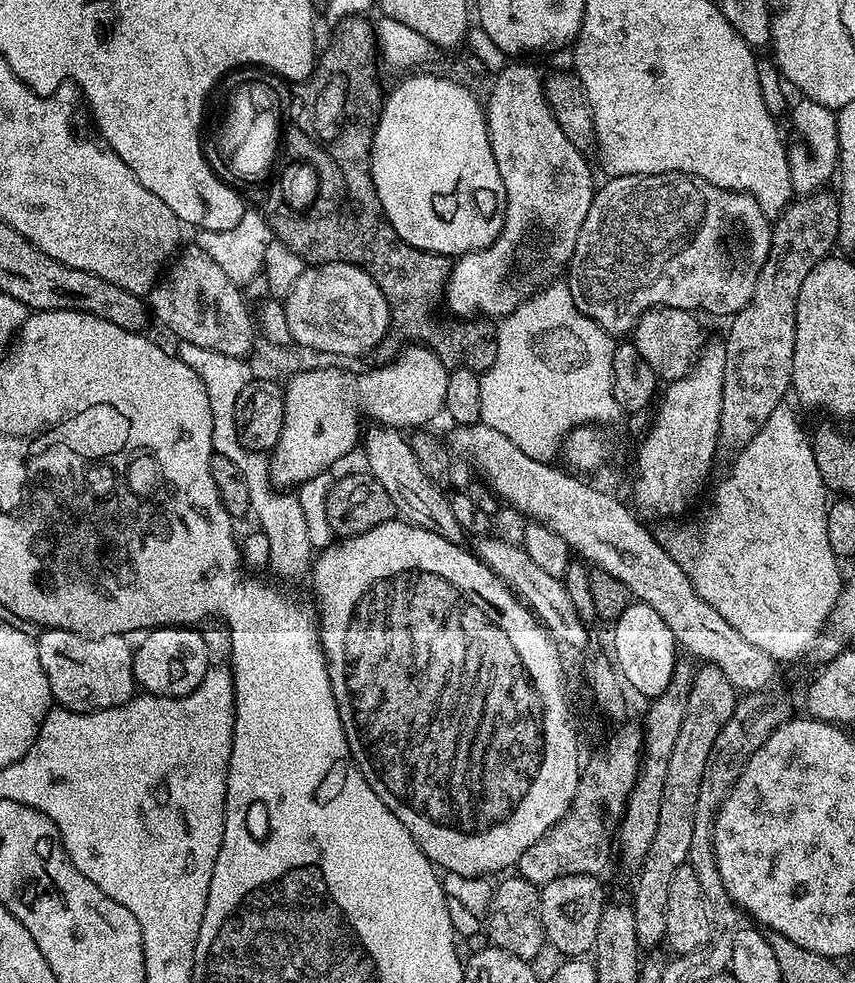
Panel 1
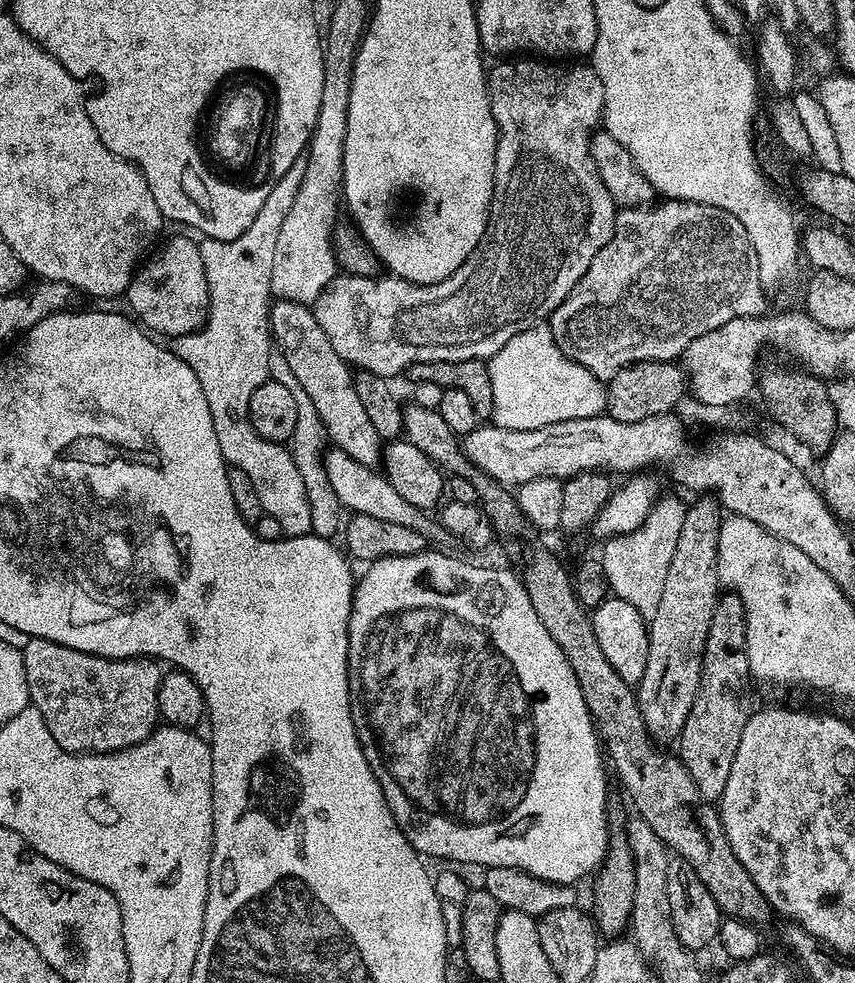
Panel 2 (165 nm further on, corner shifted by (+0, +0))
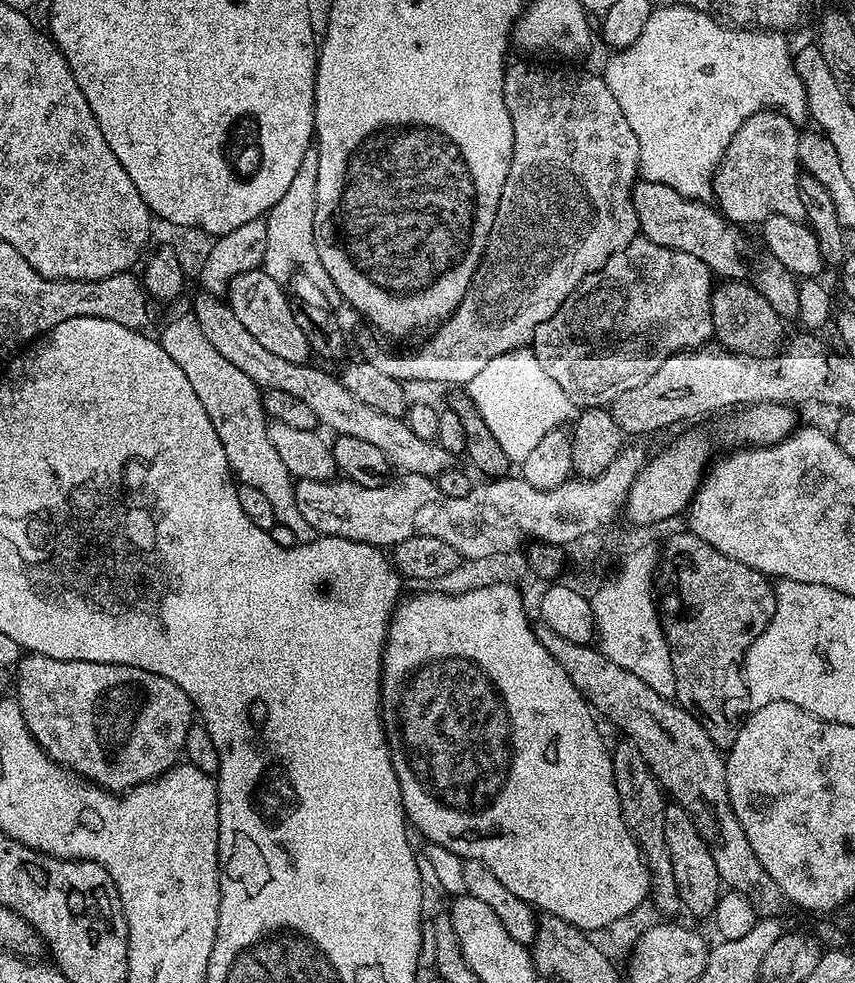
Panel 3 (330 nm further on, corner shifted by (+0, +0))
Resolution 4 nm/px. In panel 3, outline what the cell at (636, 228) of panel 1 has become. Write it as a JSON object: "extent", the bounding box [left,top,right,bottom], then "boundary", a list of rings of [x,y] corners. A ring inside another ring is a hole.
{"extent":[530,238,714,409],"boundary":[[[643,238],[631,240],[622,250],[614,253],[594,274],[582,278],[582,282],[572,291],[570,298],[566,298],[566,302],[562,302],[562,306],[558,306],[556,313],[546,322],[542,322],[542,326],[536,328],[536,333],[532,335],[530,341],[532,353],[538,358],[538,362],[542,362],[542,370],[546,370],[546,374],[550,374],[550,378],[554,378],[554,382],[558,382],[558,386],[562,386],[562,390],[566,390],[568,397],[581,409],[611,405],[612,400],[618,398],[618,394],[622,394],[626,390],[634,390],[634,386],[642,386],[642,382],[646,382],[646,378],[650,378],[650,374],[654,374],[654,370],[658,370],[658,366],[662,366],[662,362],[666,362],[666,358],[679,352],[687,352],[707,345],[713,339],[713,287],[714,274],[708,269],[706,262],[694,258],[694,254],[658,246]]]}

